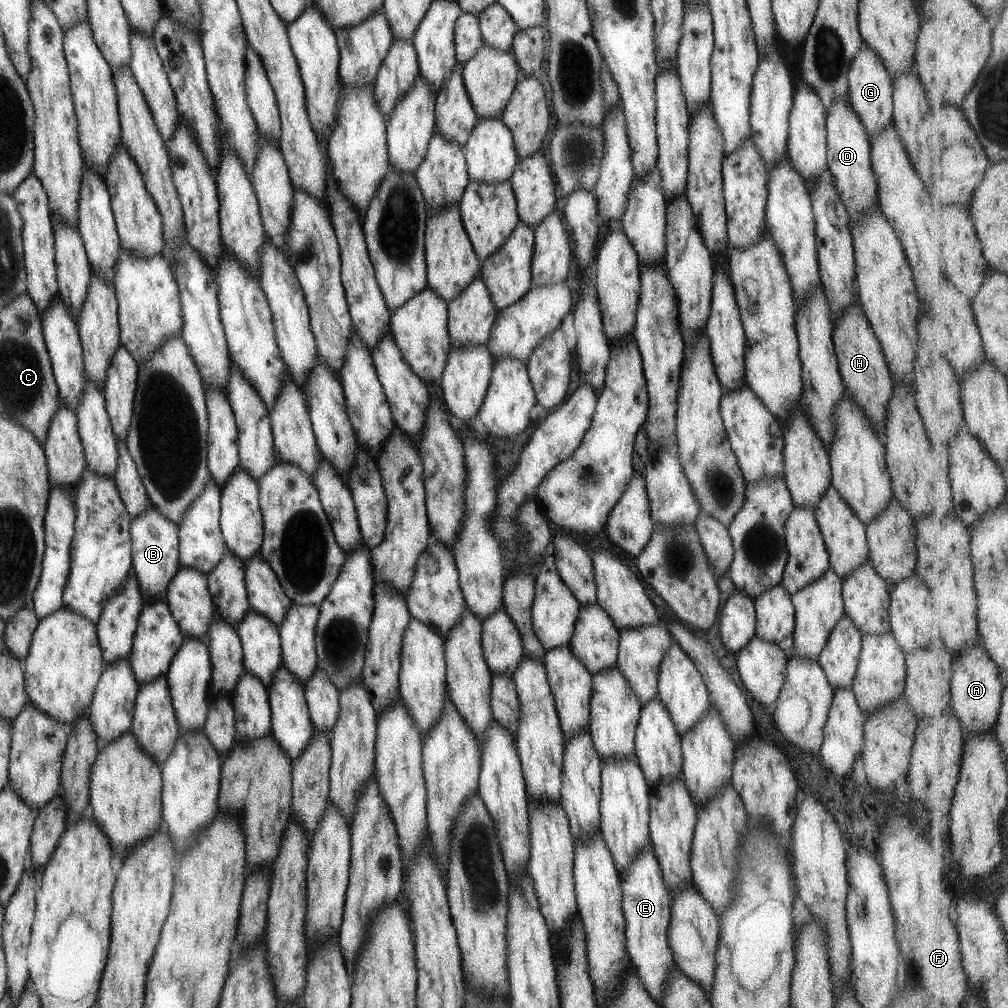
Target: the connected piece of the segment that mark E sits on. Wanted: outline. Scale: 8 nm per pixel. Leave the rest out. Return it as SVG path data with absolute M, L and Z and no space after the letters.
M650 846L643 848L643 852L639 852L639 856L635 856L635 860L631 860L631 864L618 872L618 875L628 961L635 974L639 976L639 980L643 982L643 988L649 992L649 996L659 998L659 990L663 986L667 972L676 969L667 942L671 893L663 882L663 876L659 872L659 862Z

